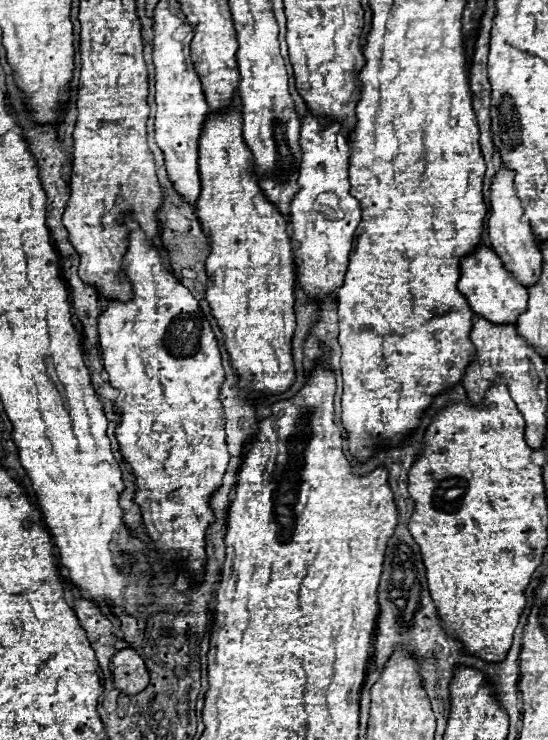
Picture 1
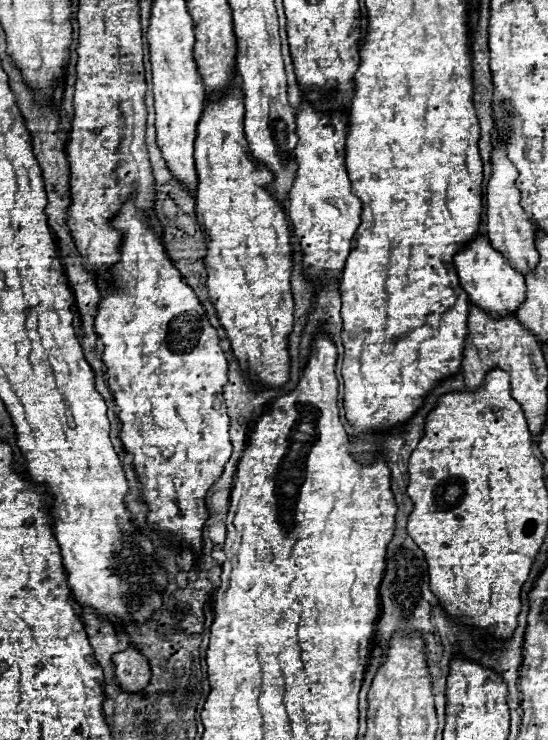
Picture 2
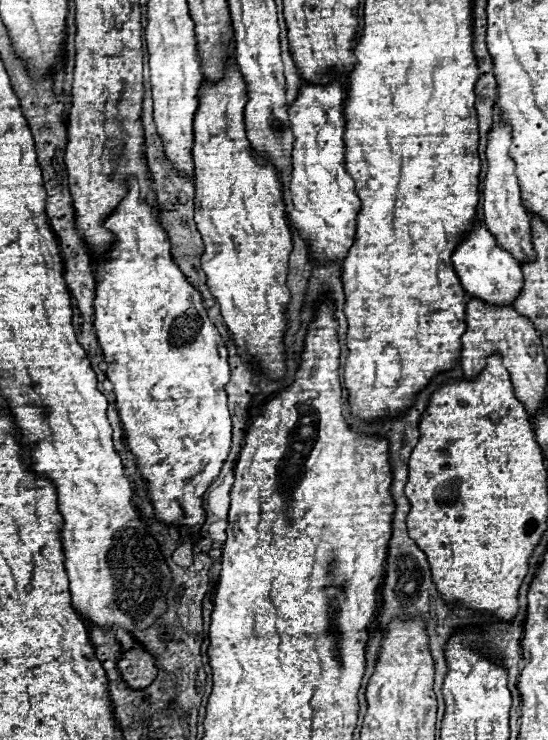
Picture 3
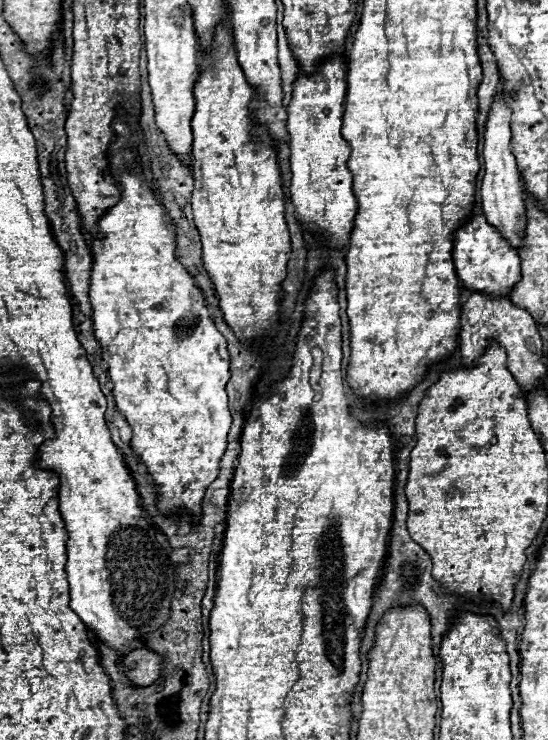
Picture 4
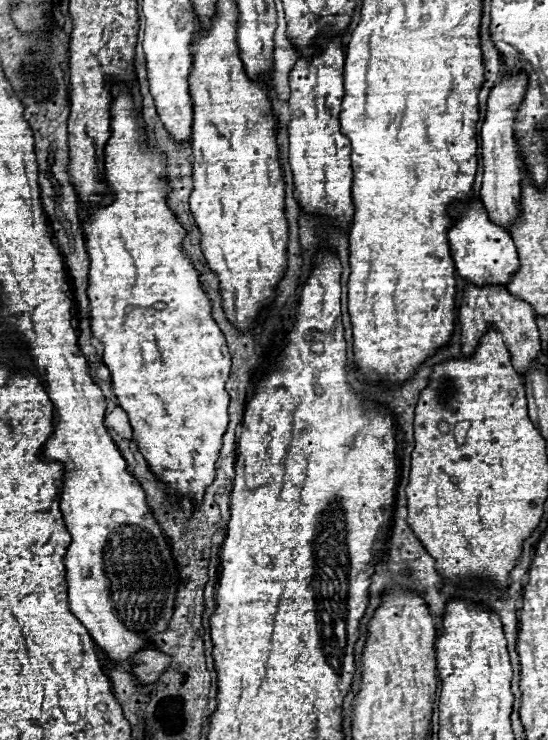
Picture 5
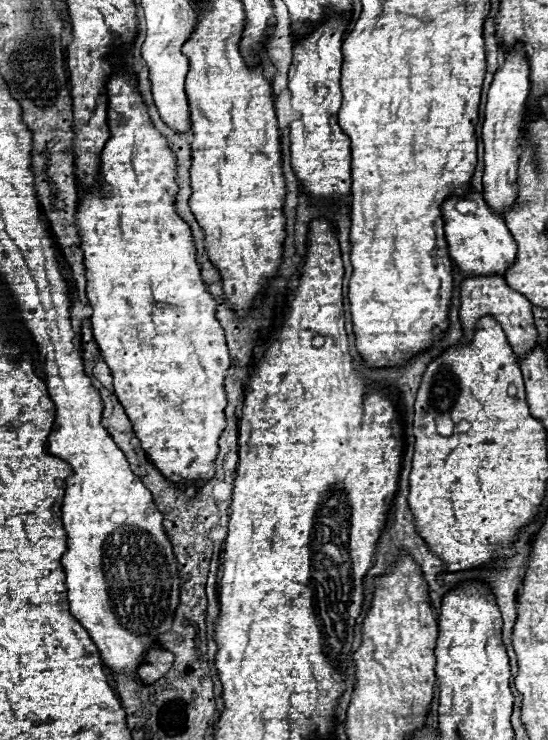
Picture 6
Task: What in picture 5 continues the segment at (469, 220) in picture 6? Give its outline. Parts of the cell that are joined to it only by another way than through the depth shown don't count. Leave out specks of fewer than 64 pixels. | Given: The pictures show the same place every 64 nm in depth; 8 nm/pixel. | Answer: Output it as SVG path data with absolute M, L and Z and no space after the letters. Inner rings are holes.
M474 200L468 206L468 210L458 210L452 206L450 214L454 218L454 226L448 232L448 240L458 274L474 286L488 286L490 282L498 282L498 286L506 286L506 282L510 282L510 278L514 276L514 268L520 266L516 246L510 234L506 234L504 228L488 220L488 214L480 204L480 200Z

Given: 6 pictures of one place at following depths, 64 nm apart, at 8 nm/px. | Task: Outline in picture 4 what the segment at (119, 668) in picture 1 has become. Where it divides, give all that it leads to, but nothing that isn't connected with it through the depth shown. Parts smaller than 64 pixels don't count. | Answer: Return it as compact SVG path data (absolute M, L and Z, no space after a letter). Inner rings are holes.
M148 648L132 650L122 658L124 672L128 680L136 686L150 686L160 676L160 664L162 664L162 658L150 652Z

